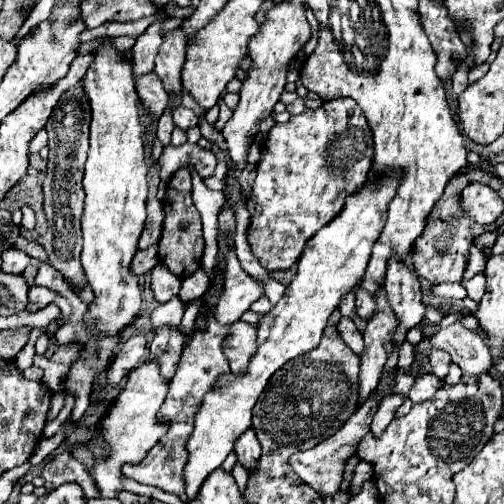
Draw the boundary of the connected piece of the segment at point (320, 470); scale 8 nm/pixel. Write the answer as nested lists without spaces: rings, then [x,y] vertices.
[[[376,390],[364,400],[364,404],[360,404],[360,408],[346,420],[346,424],[330,438],[326,438],[324,442],[316,444],[314,448],[310,450],[304,450],[304,452],[296,452],[290,460],[292,468],[296,470],[296,474],[306,480],[322,498],[328,498],[328,496],[334,496],[340,488],[340,480],[342,480],[342,472],[344,472],[344,462],[358,450],[358,444],[362,440],[362,436],[366,436],[370,432],[370,422],[380,406],[380,400],[374,396]]]

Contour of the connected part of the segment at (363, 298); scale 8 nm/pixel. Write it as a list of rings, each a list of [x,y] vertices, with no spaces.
[[[358,288],[356,290],[356,313],[359,317],[365,317],[365,315],[372,315],[377,310],[376,303],[373,297],[365,290]]]

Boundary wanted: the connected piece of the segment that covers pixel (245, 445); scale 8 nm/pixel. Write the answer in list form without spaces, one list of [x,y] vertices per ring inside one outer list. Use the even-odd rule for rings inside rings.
[[[250,426],[238,440],[236,440],[236,454],[238,460],[244,464],[244,468],[250,472],[252,468],[256,468],[256,460],[260,458],[260,442],[256,438],[256,432],[252,432],[254,428]]]

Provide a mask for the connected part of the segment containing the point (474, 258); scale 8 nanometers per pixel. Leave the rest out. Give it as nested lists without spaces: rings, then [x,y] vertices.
[[[471,244],[470,249],[470,261],[467,267],[467,270],[465,270],[463,274],[463,279],[469,280],[473,276],[482,273],[485,270],[486,262],[488,261],[487,256],[482,255],[480,256],[480,250],[476,248],[476,245]]]

